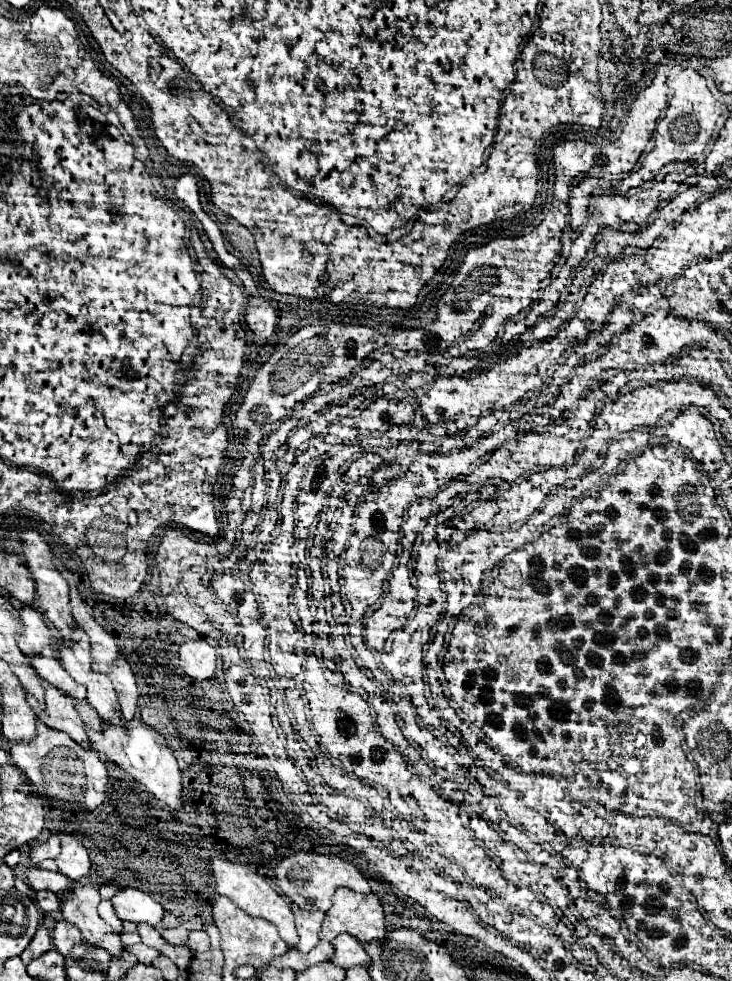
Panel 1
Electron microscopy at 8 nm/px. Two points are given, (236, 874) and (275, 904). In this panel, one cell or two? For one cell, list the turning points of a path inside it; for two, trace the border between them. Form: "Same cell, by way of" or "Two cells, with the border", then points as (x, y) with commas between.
Same cell, by way of (255, 891)

